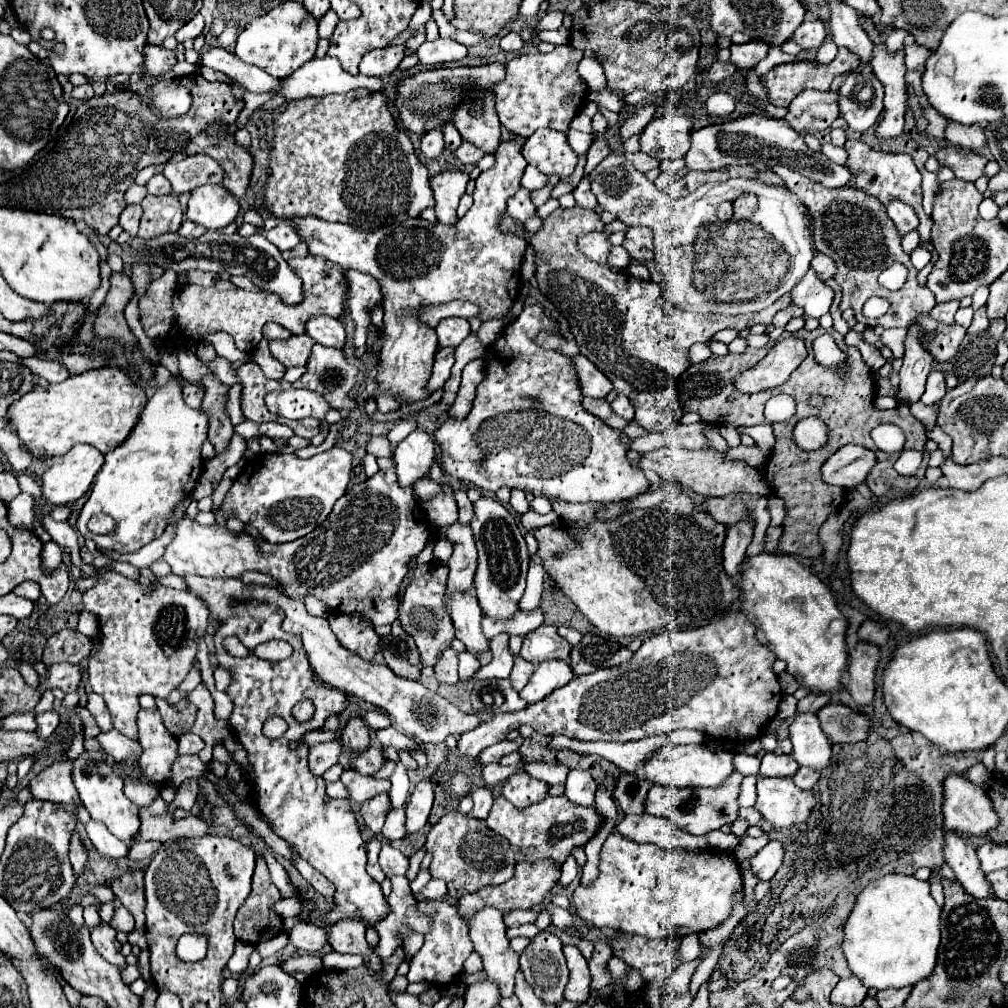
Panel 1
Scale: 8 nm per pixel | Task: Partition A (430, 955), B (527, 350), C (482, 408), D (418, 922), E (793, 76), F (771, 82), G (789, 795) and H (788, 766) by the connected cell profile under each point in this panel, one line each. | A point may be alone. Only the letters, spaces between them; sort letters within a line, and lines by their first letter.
A
B C
D
E F
G
H

